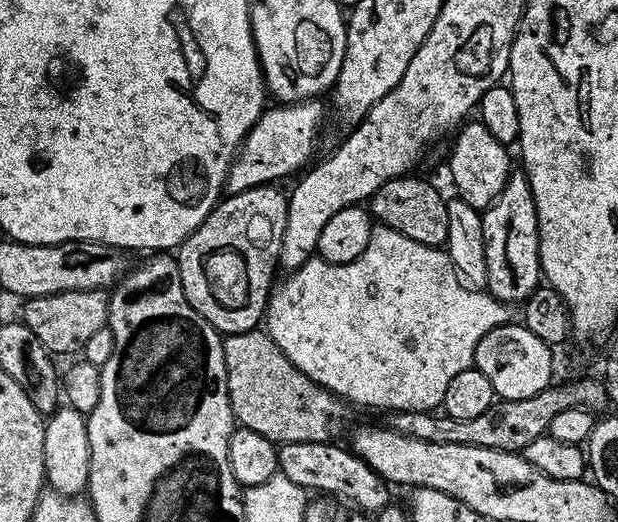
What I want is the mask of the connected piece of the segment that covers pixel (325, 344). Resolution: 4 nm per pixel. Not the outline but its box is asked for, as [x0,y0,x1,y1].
[265,223,508,412]

